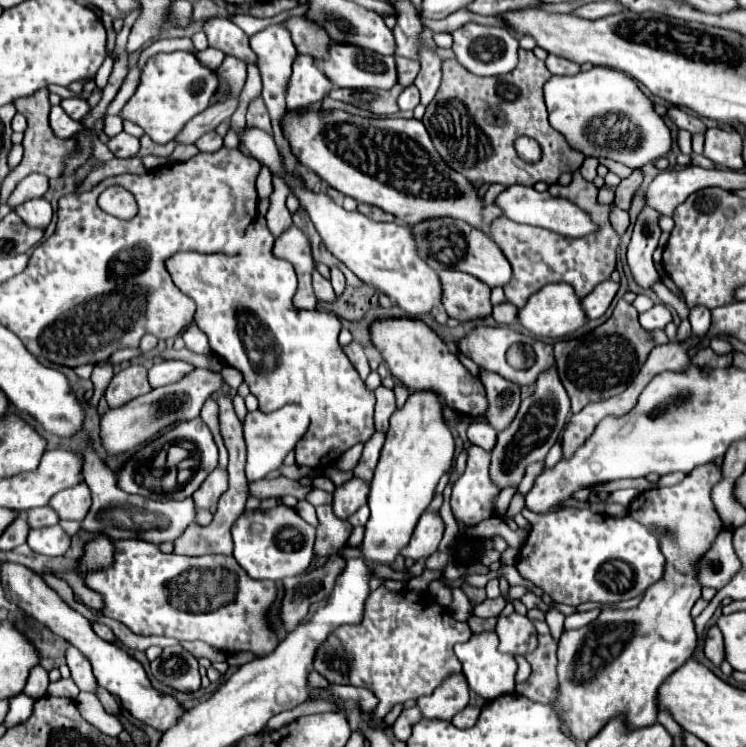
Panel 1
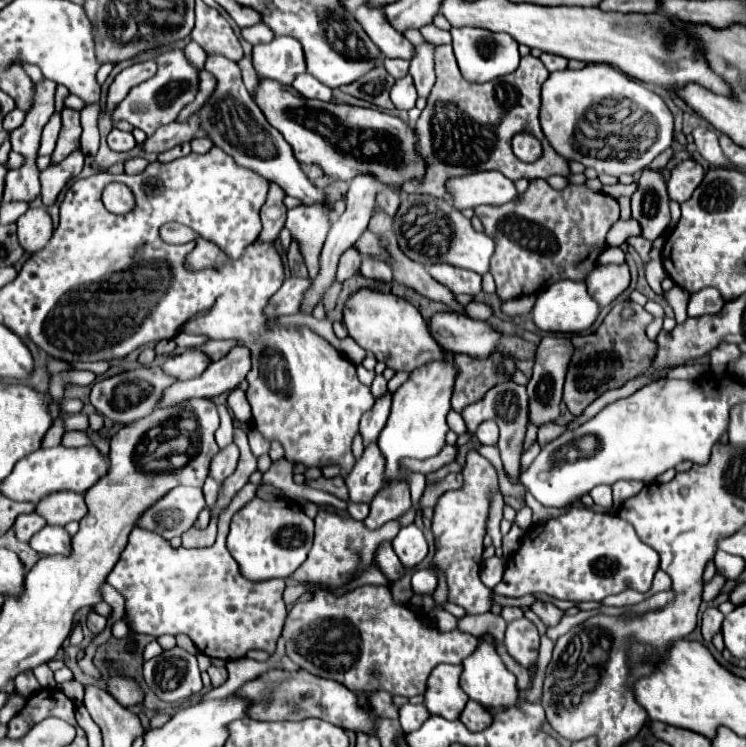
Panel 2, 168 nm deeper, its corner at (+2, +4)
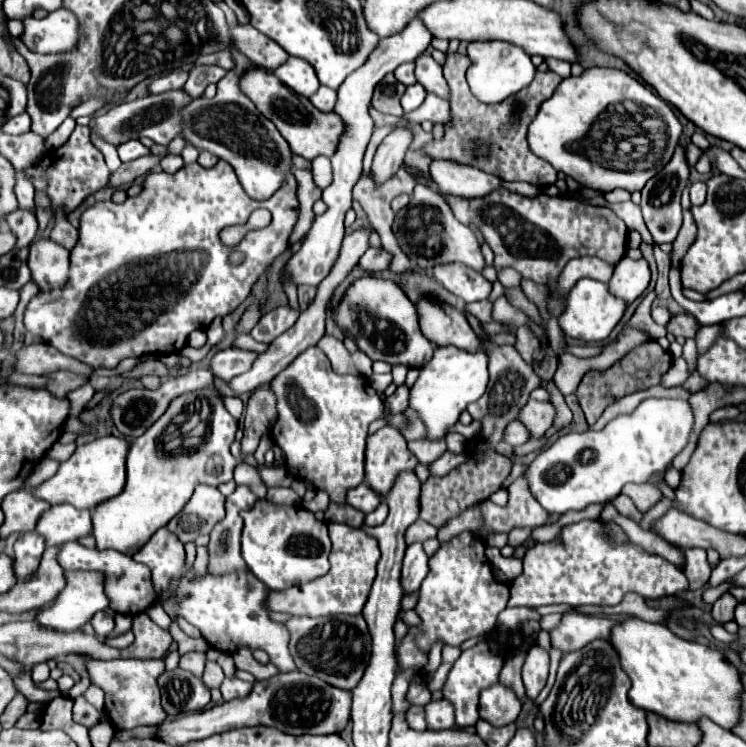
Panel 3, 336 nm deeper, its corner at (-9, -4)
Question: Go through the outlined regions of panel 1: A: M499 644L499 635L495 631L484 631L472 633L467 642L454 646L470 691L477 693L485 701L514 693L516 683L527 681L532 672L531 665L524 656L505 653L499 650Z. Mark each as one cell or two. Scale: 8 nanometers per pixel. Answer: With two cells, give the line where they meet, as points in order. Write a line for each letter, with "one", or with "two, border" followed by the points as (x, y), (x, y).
A: two, border (514, 656), (517, 668), (513, 679), (516, 682)

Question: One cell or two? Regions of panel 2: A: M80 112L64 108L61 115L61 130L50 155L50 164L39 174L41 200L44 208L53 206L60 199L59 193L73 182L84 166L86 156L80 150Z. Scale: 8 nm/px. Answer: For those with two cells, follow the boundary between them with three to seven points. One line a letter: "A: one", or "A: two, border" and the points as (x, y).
A: two, border (79, 149), (69, 153), (56, 164), (51, 165)

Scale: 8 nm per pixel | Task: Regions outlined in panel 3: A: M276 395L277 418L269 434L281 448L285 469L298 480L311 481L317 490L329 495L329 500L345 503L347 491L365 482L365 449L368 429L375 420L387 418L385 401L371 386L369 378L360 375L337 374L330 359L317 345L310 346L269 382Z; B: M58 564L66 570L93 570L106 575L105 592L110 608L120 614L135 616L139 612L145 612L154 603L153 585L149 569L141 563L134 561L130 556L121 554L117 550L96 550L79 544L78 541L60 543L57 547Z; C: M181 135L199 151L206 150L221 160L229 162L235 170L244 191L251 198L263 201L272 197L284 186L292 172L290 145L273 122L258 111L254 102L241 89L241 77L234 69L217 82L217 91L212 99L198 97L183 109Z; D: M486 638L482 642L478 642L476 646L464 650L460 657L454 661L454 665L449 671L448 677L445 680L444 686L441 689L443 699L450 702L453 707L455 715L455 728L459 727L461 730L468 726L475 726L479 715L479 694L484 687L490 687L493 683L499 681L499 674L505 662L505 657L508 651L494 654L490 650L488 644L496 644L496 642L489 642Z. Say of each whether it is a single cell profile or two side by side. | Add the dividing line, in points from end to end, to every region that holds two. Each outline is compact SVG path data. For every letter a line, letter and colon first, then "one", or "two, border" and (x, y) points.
A: one
B: one
C: one
D: one

